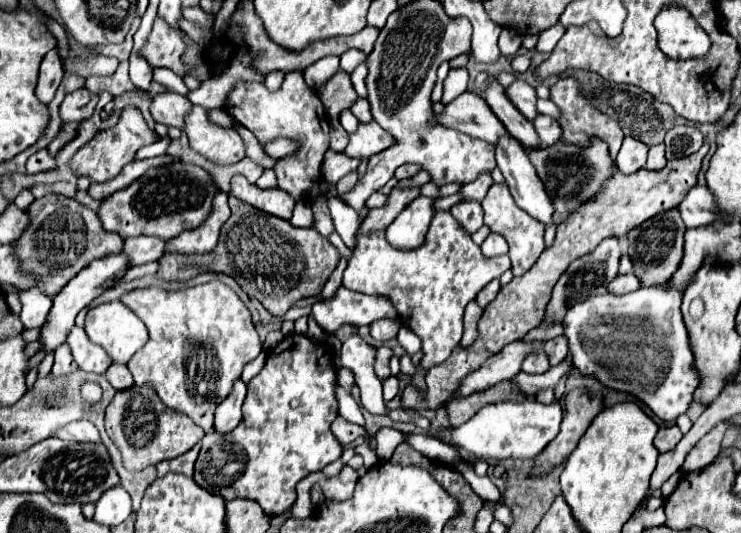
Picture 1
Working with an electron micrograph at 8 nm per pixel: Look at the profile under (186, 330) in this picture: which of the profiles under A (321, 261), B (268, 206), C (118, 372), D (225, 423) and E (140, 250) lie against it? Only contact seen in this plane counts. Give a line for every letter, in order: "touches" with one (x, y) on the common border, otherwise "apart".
A: touches (198, 274)
B: apart
C: touches (130, 374)
D: touches (220, 402)
E: apart

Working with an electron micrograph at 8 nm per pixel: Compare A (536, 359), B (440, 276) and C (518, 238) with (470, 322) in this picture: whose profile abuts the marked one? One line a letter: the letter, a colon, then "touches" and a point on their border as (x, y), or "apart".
A: apart
B: touches (463, 321)
C: apart

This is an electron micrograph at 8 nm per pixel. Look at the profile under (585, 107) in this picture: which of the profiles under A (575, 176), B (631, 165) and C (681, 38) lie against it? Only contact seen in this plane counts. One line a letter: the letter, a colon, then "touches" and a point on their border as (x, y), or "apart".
A: touches (589, 145)
B: touches (620, 148)
C: apart

